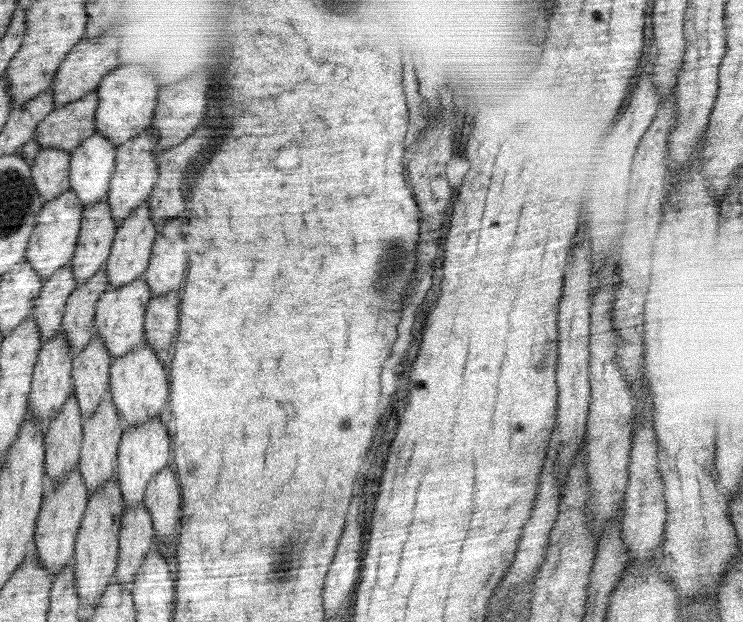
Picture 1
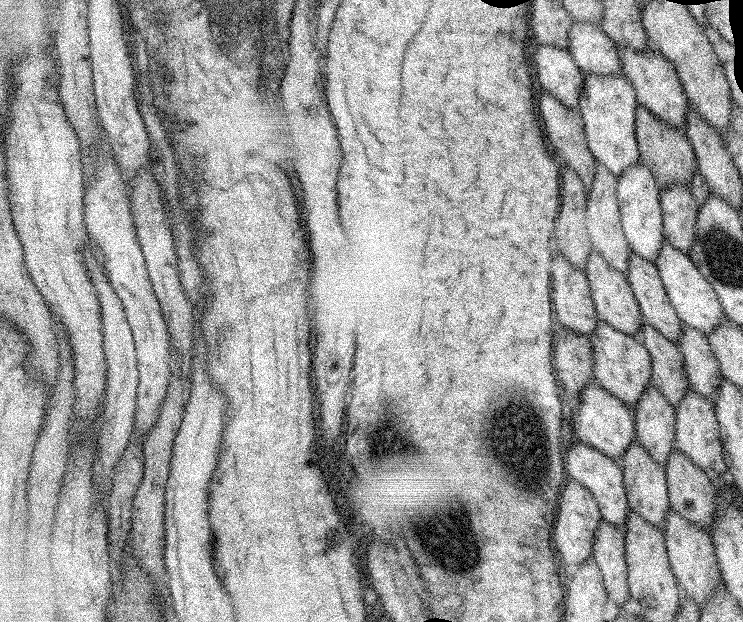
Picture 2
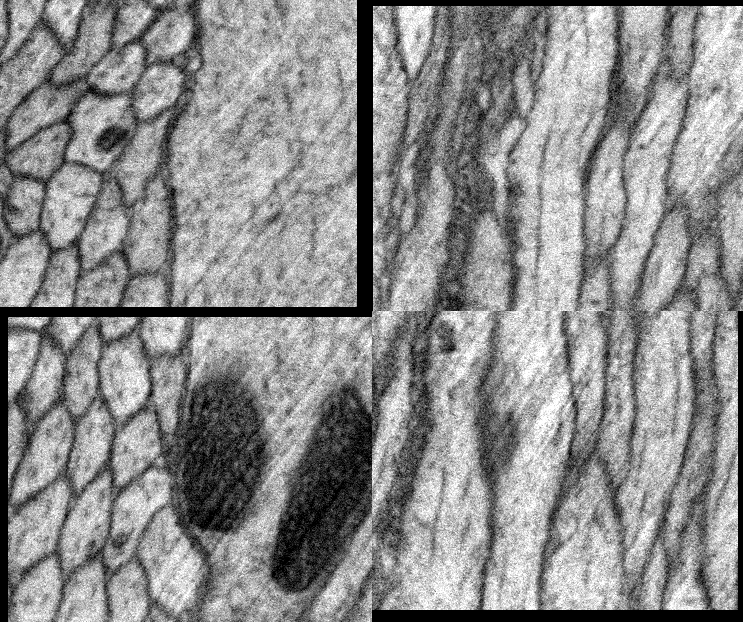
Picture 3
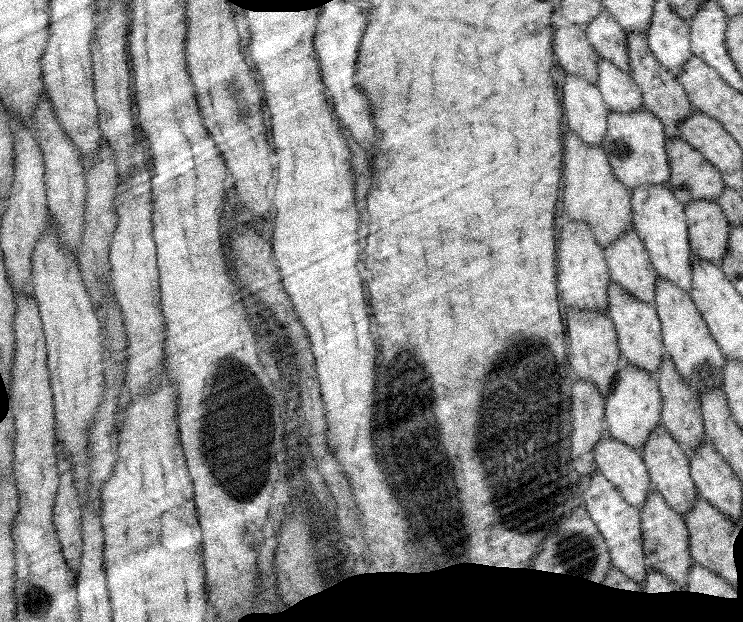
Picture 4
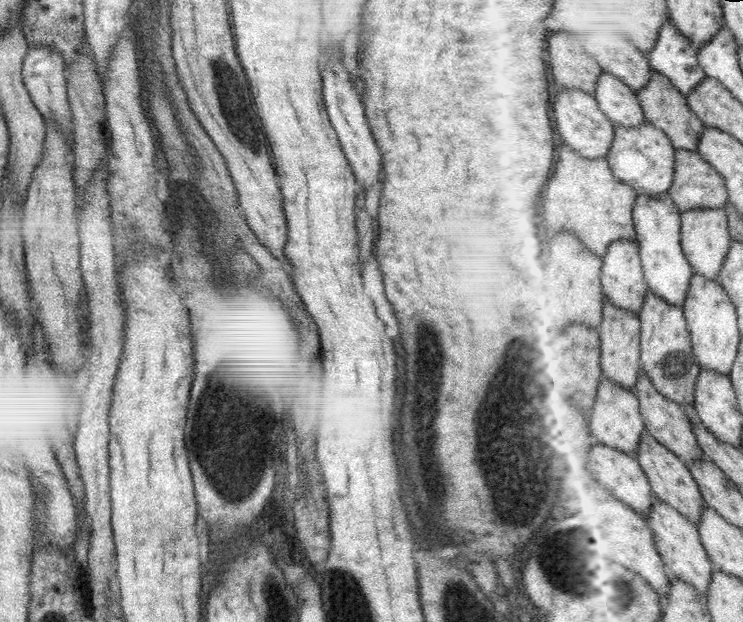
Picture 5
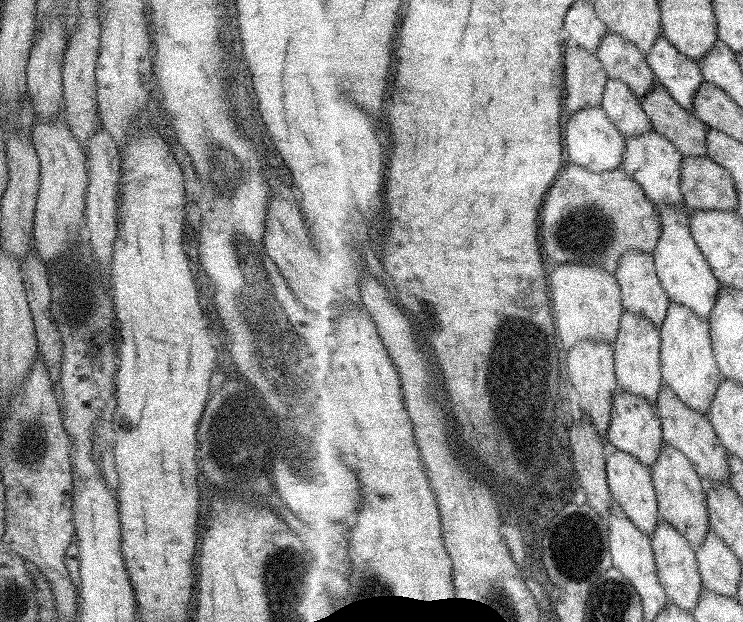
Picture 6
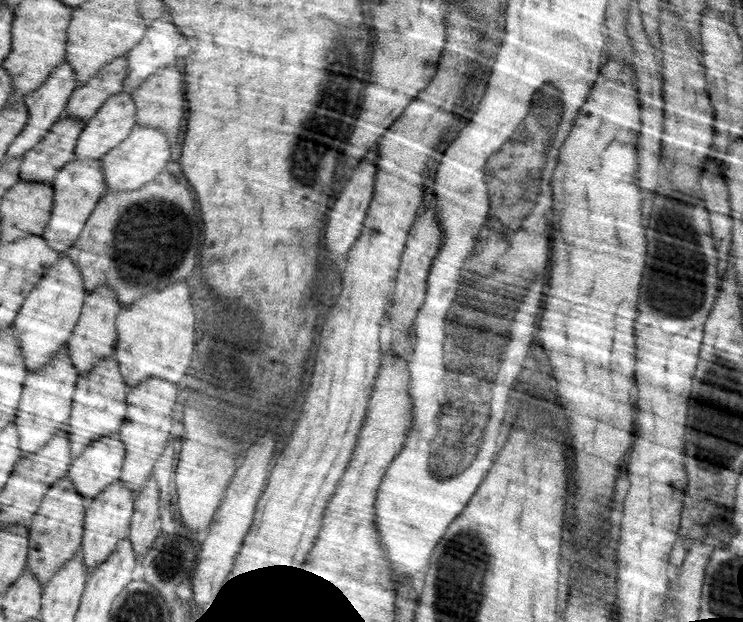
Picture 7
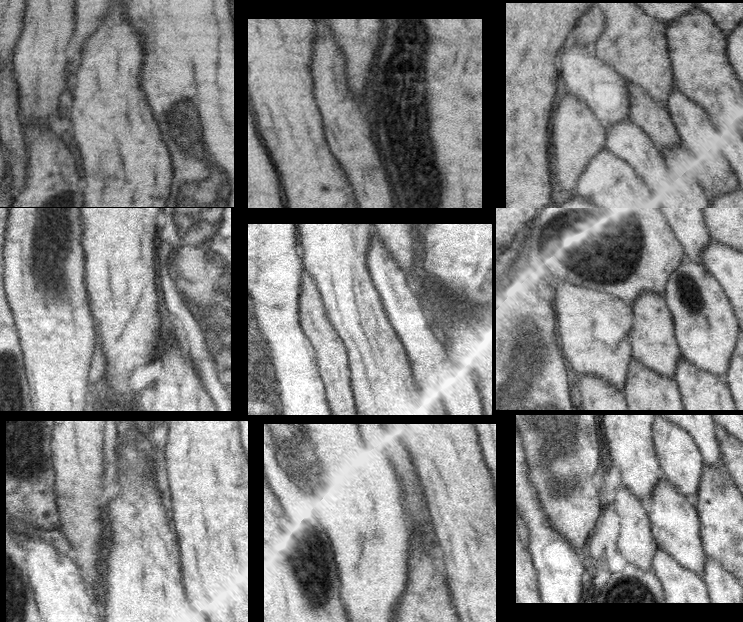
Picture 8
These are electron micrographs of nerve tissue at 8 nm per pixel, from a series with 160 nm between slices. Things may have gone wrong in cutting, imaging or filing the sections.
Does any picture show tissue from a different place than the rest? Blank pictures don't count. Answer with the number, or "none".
none

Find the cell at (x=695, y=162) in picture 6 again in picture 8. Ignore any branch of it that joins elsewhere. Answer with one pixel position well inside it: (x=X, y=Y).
(x=728, y=210)

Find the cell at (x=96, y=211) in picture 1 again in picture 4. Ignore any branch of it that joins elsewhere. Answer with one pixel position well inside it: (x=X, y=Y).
(x=685, y=337)

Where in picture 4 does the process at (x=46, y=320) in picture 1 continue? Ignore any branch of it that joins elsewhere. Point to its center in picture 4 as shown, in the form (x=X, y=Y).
(x=736, y=447)

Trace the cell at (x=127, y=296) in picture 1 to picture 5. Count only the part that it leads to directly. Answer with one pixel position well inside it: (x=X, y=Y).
(x=615, y=420)

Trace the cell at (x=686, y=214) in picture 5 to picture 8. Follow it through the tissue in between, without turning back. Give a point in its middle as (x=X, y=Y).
(x=737, y=272)

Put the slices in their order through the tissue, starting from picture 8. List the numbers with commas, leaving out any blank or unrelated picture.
8, 7, 6, 5, 4, 3, 2, 1

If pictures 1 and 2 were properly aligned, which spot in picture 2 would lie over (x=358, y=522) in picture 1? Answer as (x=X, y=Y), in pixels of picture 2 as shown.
(x=359, y=512)

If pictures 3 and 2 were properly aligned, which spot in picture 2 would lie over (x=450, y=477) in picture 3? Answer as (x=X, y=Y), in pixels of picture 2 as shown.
(x=278, y=500)

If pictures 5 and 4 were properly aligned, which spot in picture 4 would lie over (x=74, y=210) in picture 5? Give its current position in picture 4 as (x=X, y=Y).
(x=80, y=228)

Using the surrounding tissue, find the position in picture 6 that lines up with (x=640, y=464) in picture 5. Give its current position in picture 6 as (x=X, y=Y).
(x=646, y=459)

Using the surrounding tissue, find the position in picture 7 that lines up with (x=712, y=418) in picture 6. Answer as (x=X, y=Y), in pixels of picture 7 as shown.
(x=22, y=439)

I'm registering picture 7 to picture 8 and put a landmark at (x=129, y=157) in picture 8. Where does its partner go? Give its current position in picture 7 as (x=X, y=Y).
(x=594, y=149)

